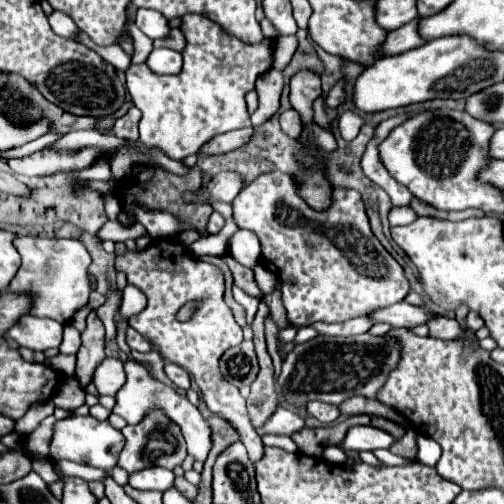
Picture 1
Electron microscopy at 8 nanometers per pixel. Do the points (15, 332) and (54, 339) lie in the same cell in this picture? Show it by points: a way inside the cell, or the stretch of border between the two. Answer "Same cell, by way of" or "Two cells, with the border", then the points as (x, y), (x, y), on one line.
Same cell, by way of (34, 338)

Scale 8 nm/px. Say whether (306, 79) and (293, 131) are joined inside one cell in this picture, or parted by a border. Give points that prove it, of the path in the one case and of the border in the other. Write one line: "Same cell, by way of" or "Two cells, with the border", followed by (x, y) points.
Two cells, with the border (292, 108), (298, 111), (303, 124)

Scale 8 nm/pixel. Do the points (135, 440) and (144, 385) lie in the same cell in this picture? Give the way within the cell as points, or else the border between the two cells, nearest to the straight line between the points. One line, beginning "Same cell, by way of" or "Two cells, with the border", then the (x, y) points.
Two cells, with the border (128, 424), (137, 425), (155, 408), (165, 412), (165, 416), (167, 416)

